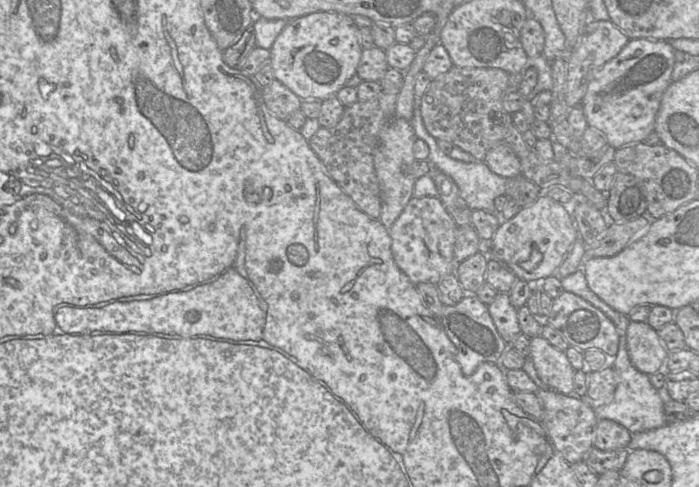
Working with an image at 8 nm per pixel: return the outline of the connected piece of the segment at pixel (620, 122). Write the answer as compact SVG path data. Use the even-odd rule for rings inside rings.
M631 39L589 82L581 101L589 126L601 130L615 149L637 144L655 131L662 96L672 83L676 50L668 41Z

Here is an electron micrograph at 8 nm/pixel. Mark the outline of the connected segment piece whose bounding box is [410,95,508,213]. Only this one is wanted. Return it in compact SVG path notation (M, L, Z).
M414 96L413 117L410 121L414 133L418 139L422 139L429 147L428 161L432 170L438 170L450 176L459 188L462 198L471 210L484 210L495 213L494 200L500 195L505 195L508 178L501 177L492 172L484 162L462 162L446 155L436 143L436 139L426 130L420 112L421 98Z

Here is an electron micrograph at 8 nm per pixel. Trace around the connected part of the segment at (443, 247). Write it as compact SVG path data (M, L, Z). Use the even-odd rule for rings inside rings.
M412 197L388 230L395 263L410 281L437 284L443 277L455 273L454 245L457 224L438 197Z

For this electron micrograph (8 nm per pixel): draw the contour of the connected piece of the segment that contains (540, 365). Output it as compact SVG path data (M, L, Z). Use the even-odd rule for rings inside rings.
M541 335L530 338L530 356L536 372L546 387L562 394L572 394L575 369L565 351L551 345Z

